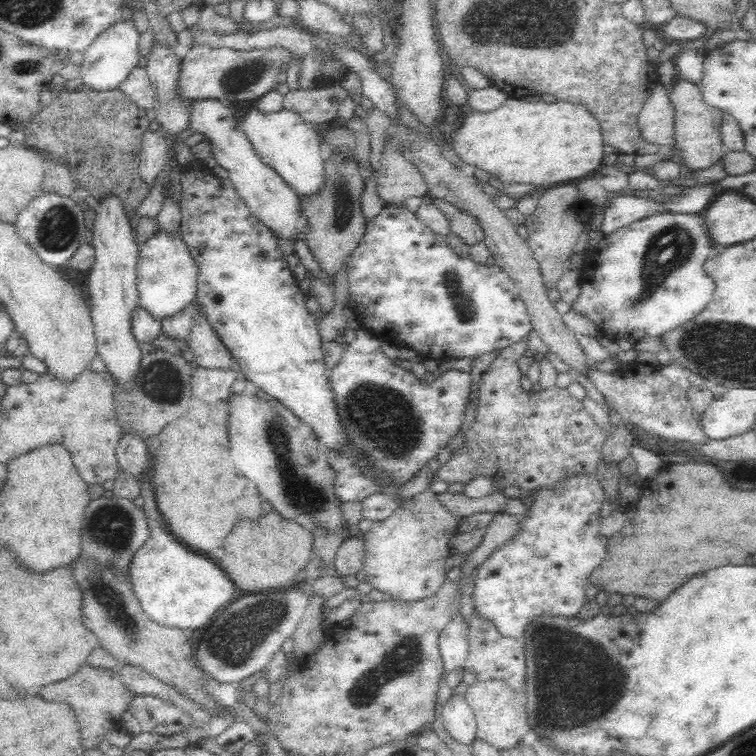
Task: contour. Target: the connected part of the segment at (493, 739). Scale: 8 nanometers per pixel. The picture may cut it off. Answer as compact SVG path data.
M475 681L467 688L464 695L477 722L477 738L498 750L514 748L518 743L530 740L531 726L524 697L516 693L504 681Z

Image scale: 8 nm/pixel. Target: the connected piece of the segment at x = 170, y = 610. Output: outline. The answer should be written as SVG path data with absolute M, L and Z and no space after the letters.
M144 466L138 473L139 500L148 518L150 536L146 544L136 551L130 564L131 586L144 612L154 622L184 630L202 628L214 620L214 614L222 606L238 598L240 592L226 576L226 572L222 572L212 560L190 552L188 548L178 544L170 532L157 525L156 517L160 516L160 510L151 483L151 466Z

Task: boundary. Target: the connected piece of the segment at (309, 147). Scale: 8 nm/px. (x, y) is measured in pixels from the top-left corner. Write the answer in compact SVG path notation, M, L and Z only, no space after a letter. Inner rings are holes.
M253 102L240 106L240 129L252 143L260 160L271 167L300 198L306 194L316 194L324 183L324 156L321 132L312 123L304 122L298 113L284 109L278 112L262 112Z

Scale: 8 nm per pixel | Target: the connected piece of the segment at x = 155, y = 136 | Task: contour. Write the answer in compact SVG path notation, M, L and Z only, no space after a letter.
M148 129L142 137L140 152L138 154L138 175L142 179L148 192L158 178L158 174L165 168L166 164L166 141L164 135L157 131Z

